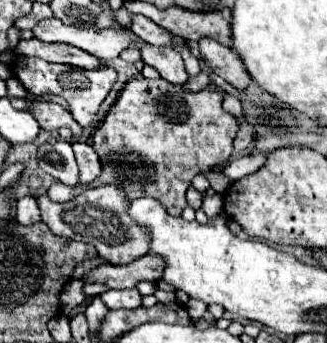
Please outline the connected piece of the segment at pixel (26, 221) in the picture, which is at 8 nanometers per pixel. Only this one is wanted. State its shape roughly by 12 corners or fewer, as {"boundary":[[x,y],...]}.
{"boundary":[[36,196],[18,198],[16,220],[22,226],[40,222]]}

